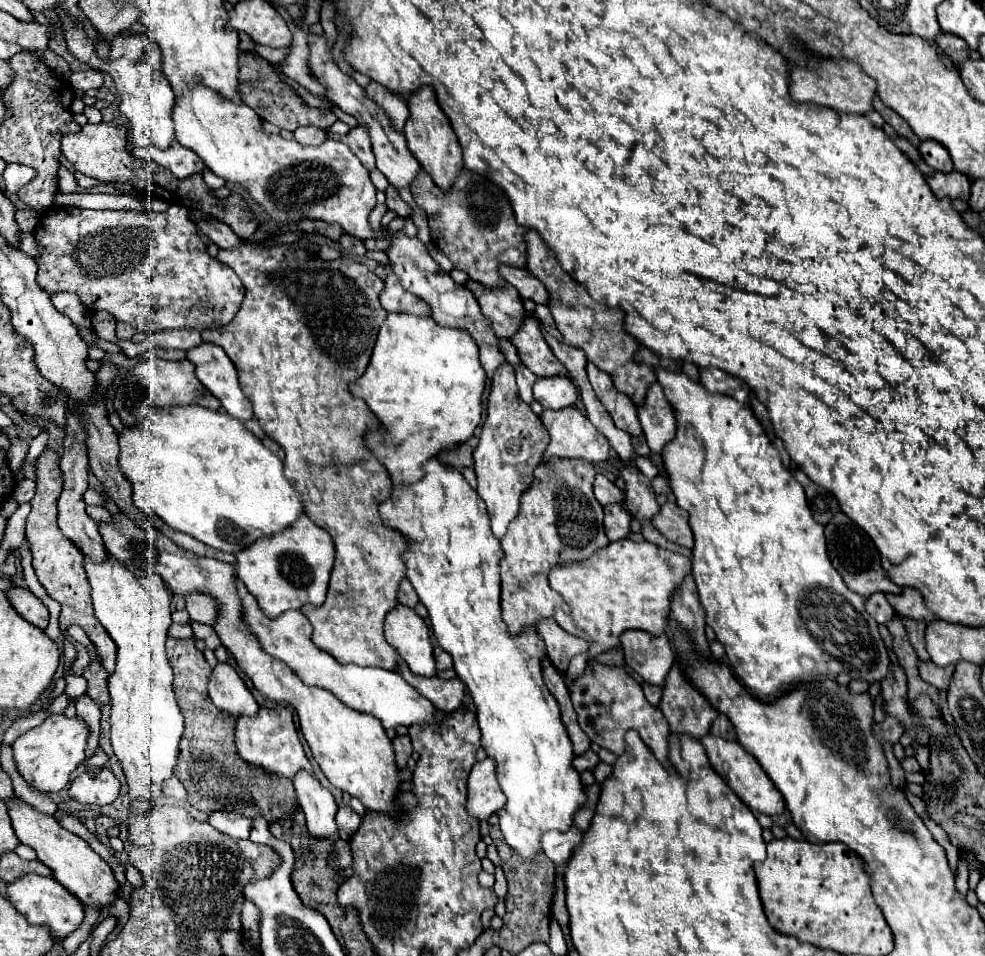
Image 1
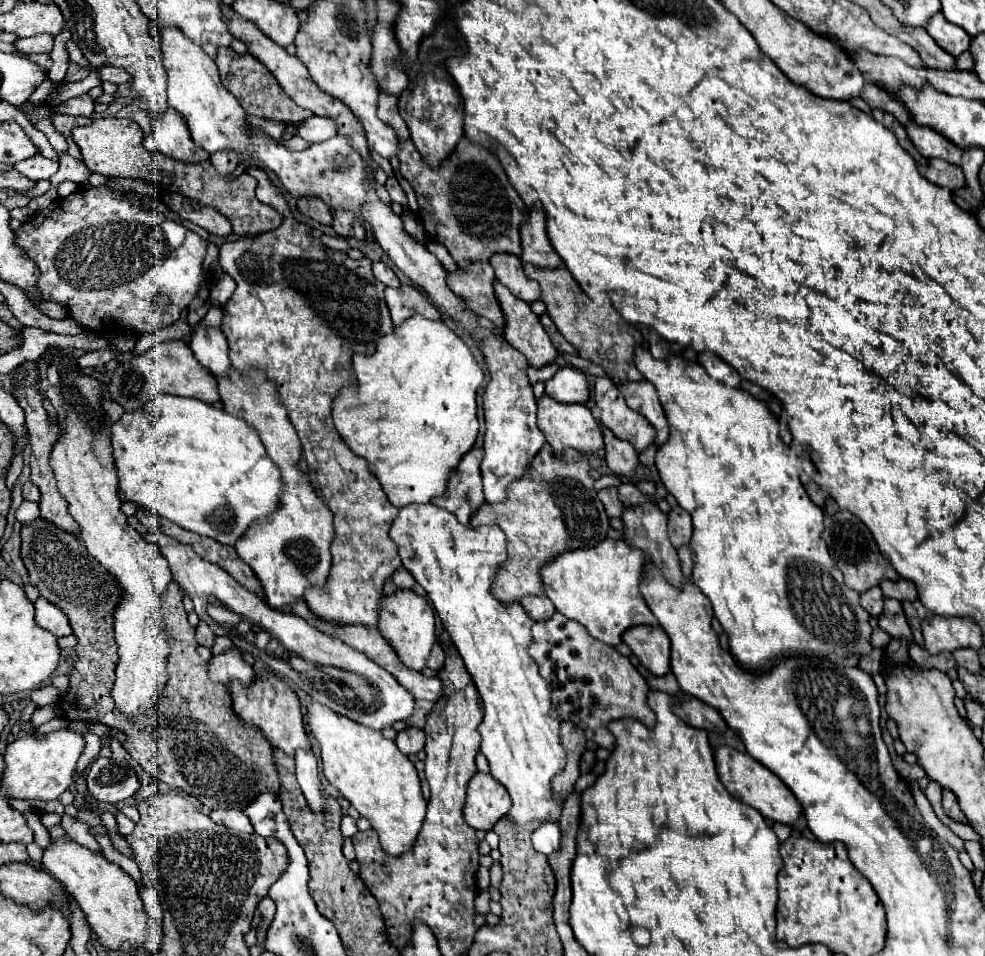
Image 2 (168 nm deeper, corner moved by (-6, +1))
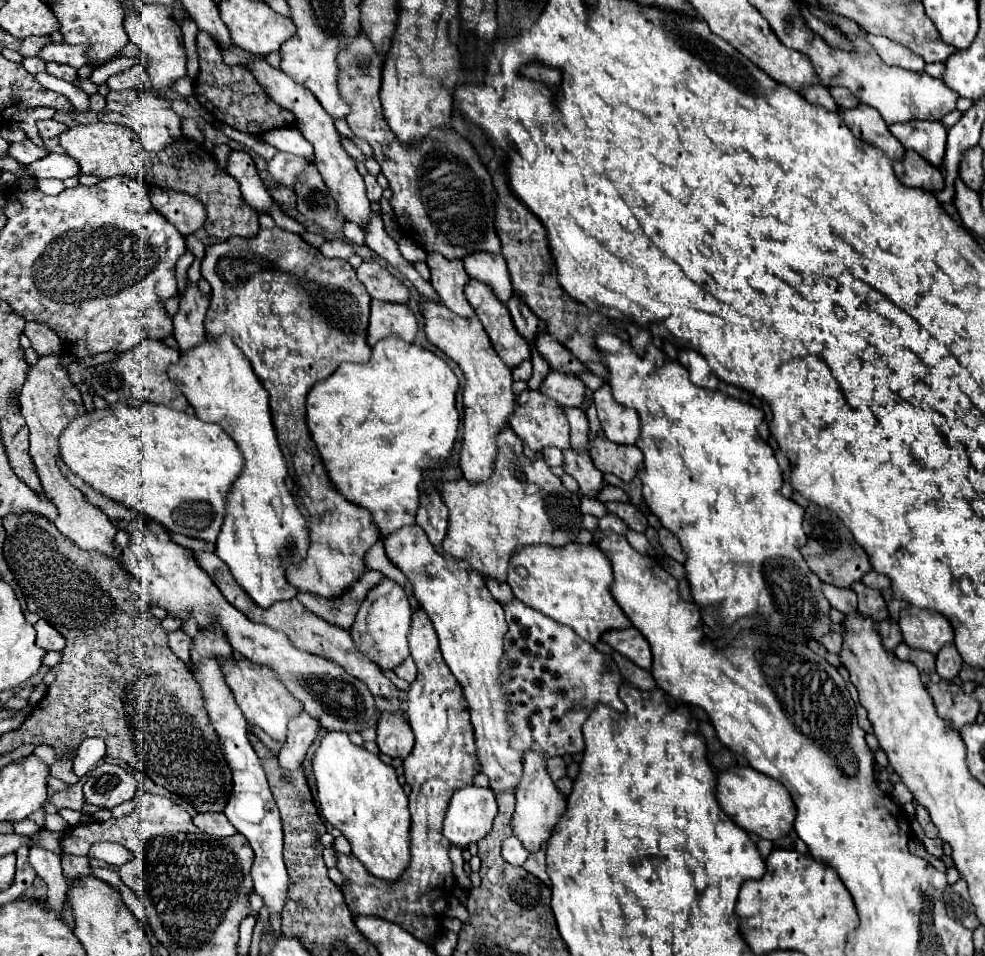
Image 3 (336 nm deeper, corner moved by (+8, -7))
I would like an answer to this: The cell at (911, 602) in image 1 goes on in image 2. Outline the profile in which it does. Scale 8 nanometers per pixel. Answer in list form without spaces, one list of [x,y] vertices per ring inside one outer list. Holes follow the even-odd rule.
[[[898,578],[896,582],[882,580],[880,582],[880,588],[882,588],[882,592],[884,592],[886,598],[896,598],[900,602],[904,602],[904,600],[910,600],[910,602],[918,600],[916,586],[910,580],[904,580],[904,578]]]

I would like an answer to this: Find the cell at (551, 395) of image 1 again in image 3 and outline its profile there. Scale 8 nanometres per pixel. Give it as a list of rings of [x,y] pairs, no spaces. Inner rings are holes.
[[[550,372],[540,386],[540,392],[560,406],[582,406],[586,398],[586,386],[580,382],[578,376],[564,374],[564,372]]]

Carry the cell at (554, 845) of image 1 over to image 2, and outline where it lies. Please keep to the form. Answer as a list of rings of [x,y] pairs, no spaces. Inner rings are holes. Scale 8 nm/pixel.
[[[550,822],[540,824],[532,834],[532,846],[534,850],[550,856],[552,852],[560,850],[560,836],[562,834],[560,834],[558,824],[550,824]]]

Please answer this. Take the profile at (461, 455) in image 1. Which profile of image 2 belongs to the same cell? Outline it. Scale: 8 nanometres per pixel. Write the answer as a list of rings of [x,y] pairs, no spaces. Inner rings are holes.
[[[462,458],[458,468],[452,470],[446,492],[434,498],[432,504],[452,512],[462,524],[470,522],[470,516],[484,502],[480,458]]]

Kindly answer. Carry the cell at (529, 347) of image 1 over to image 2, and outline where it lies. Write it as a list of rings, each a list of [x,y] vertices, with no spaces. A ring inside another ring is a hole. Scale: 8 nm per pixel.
[[[500,282],[494,286],[494,290],[506,318],[506,342],[522,352],[528,364],[534,368],[552,364],[558,358],[558,350],[552,346],[538,316],[530,310],[530,304],[510,294],[510,290],[506,290],[506,286],[502,286]]]

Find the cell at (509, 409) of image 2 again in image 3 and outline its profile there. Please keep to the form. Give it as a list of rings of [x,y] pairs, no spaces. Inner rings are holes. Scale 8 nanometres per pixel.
[[[422,298],[418,300],[418,310],[424,316],[424,332],[428,340],[438,346],[448,358],[452,358],[464,372],[464,434],[460,450],[460,470],[464,478],[472,482],[482,482],[492,474],[492,466],[496,460],[496,436],[500,428],[508,424],[514,408],[512,372],[494,352],[490,338],[476,316],[462,318],[458,314],[452,314],[446,306]]]

